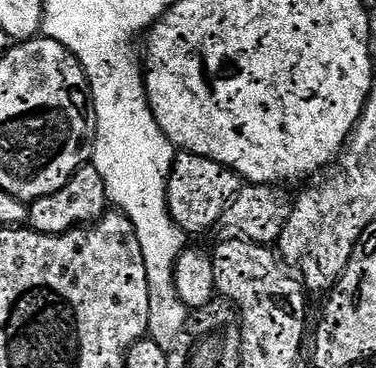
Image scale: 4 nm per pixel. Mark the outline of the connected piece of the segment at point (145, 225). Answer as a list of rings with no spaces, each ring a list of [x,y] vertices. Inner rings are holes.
[[[153,119],[147,121],[106,121],[99,120],[98,141],[94,144],[92,163],[96,171],[100,171],[100,179],[104,179],[106,196],[115,210],[121,211],[134,227],[136,239],[140,239],[140,251],[144,251],[144,269],[148,271],[150,284],[150,314],[148,315],[148,337],[160,348],[170,351],[174,344],[179,344],[186,331],[188,310],[180,299],[180,291],[176,291],[174,268],[180,255],[188,248],[188,234],[176,223],[170,213],[170,172],[174,167],[176,146],[170,137]]]

